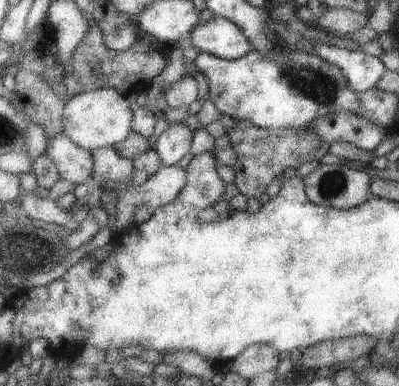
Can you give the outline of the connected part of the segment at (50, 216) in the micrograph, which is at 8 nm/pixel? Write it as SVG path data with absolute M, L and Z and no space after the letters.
M23 189L20 199L21 212L31 219L40 219L40 221L46 221L46 223L57 223L68 227L71 231L75 231L80 226L67 211L56 206L52 197L41 198L34 194L32 190Z

